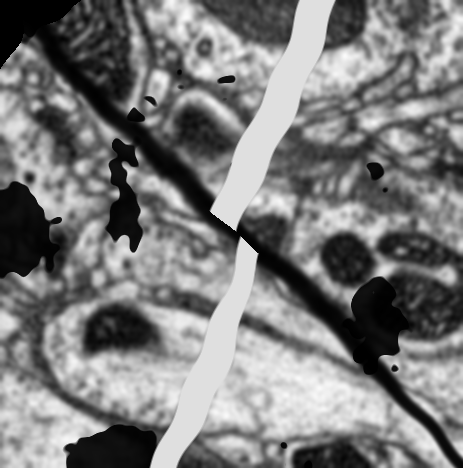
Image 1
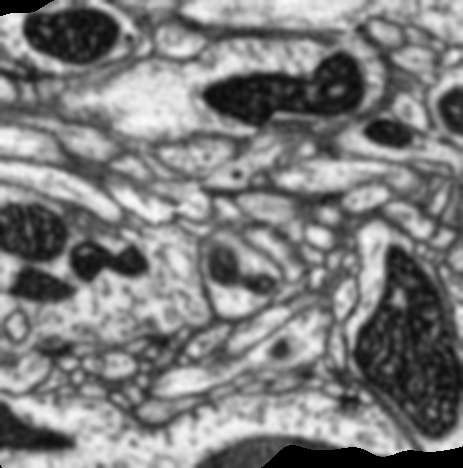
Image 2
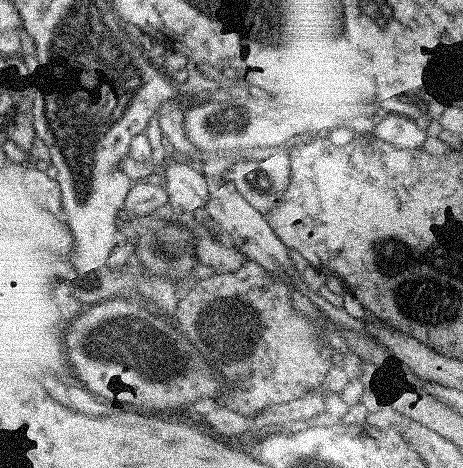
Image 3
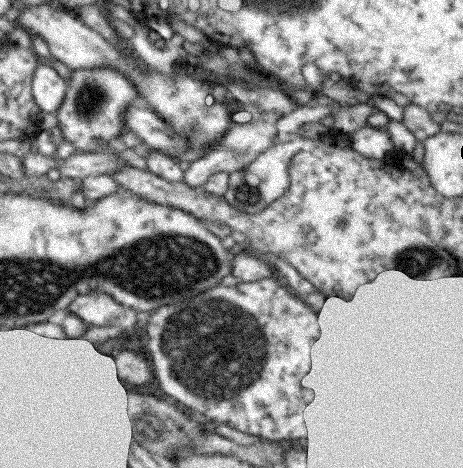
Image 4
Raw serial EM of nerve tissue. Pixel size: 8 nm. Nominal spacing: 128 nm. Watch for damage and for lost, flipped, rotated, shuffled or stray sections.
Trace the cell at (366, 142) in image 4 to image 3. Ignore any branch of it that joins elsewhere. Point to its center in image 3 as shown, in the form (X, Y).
(402, 132)

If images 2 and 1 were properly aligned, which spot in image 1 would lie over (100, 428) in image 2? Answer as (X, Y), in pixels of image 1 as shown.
(423, 80)

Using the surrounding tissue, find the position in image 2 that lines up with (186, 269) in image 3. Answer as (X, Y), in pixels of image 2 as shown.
(292, 161)

